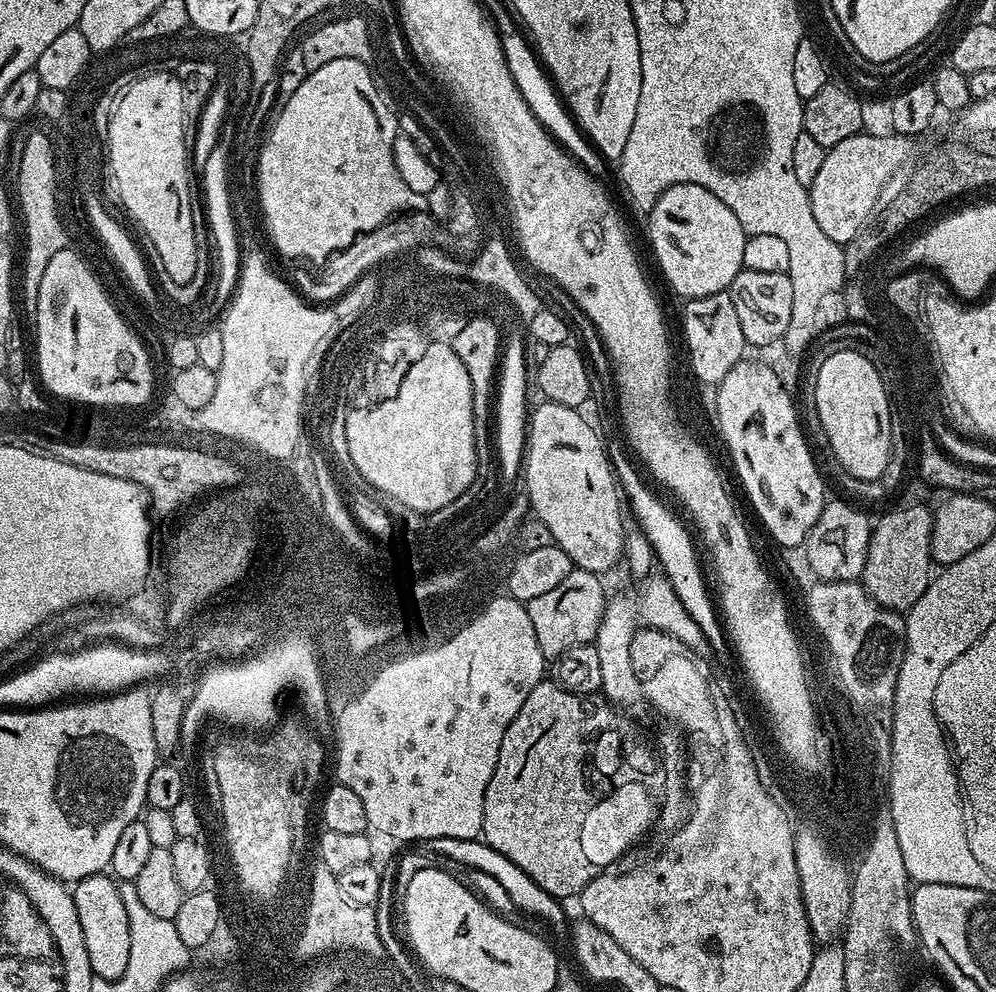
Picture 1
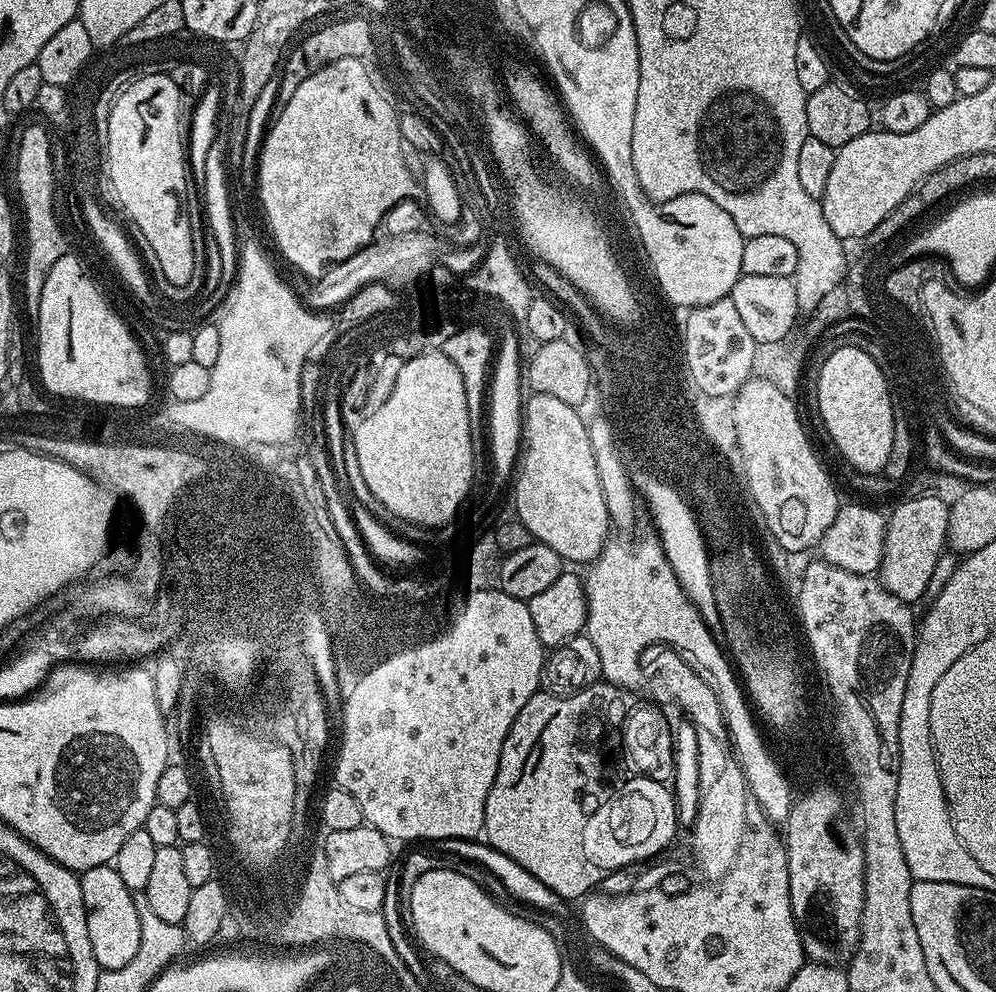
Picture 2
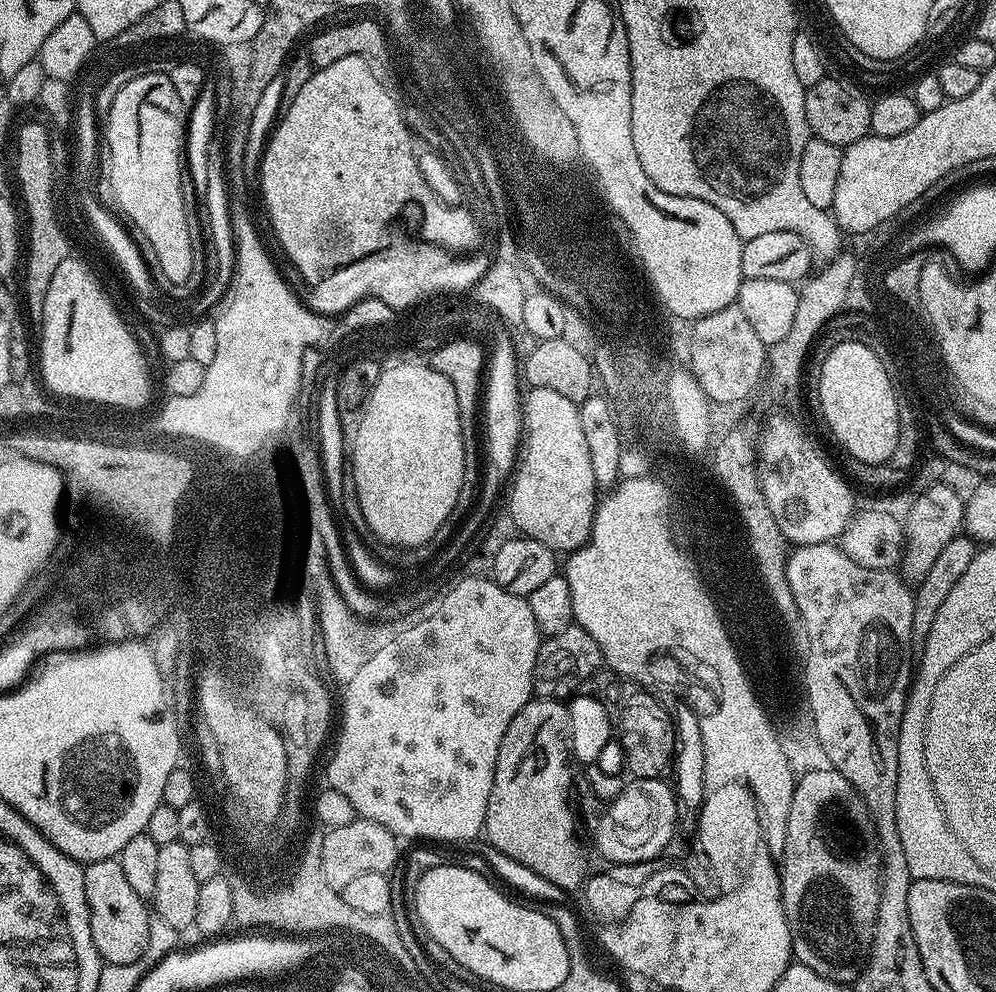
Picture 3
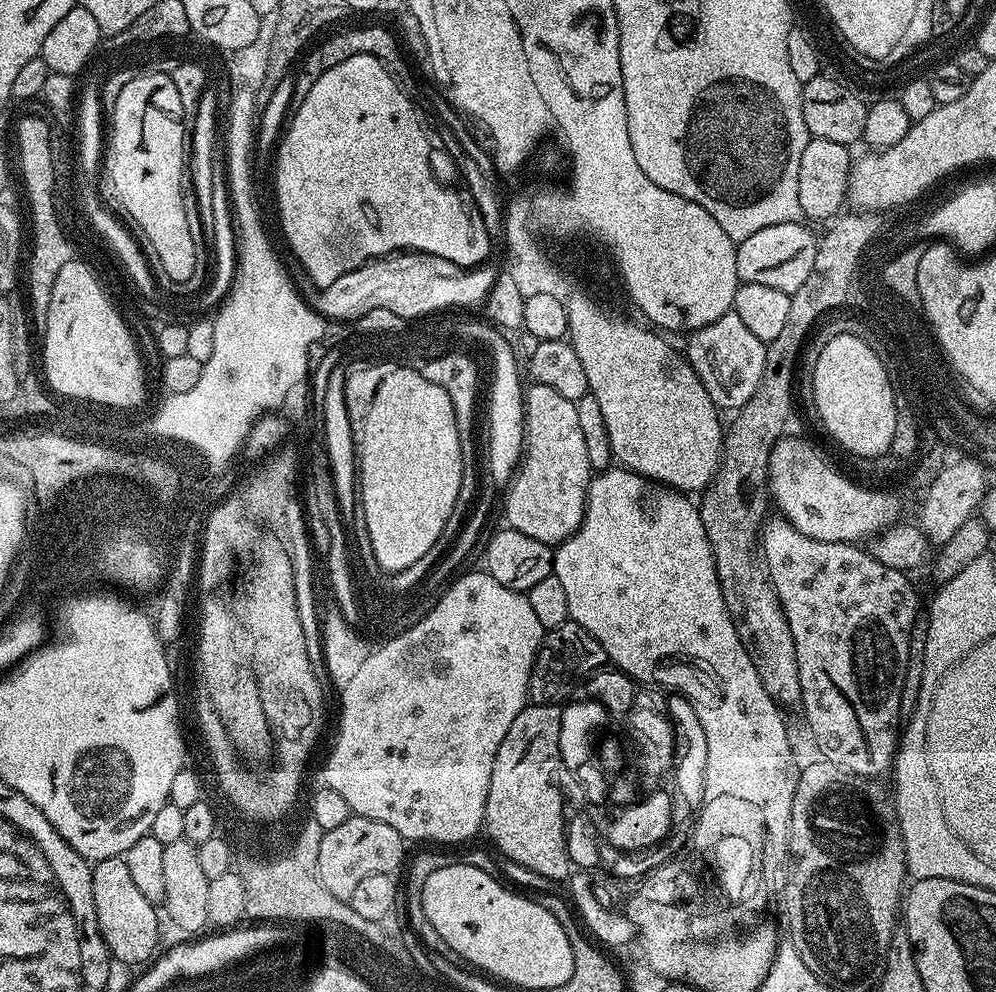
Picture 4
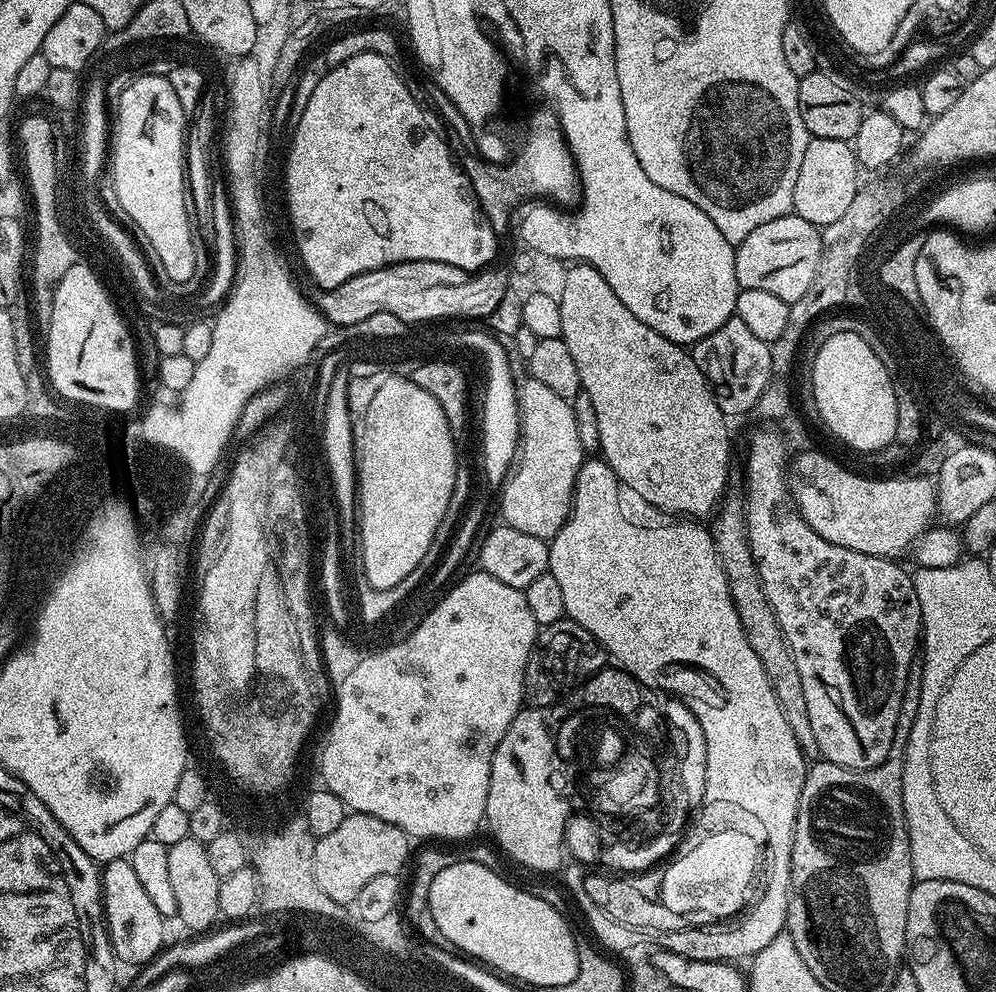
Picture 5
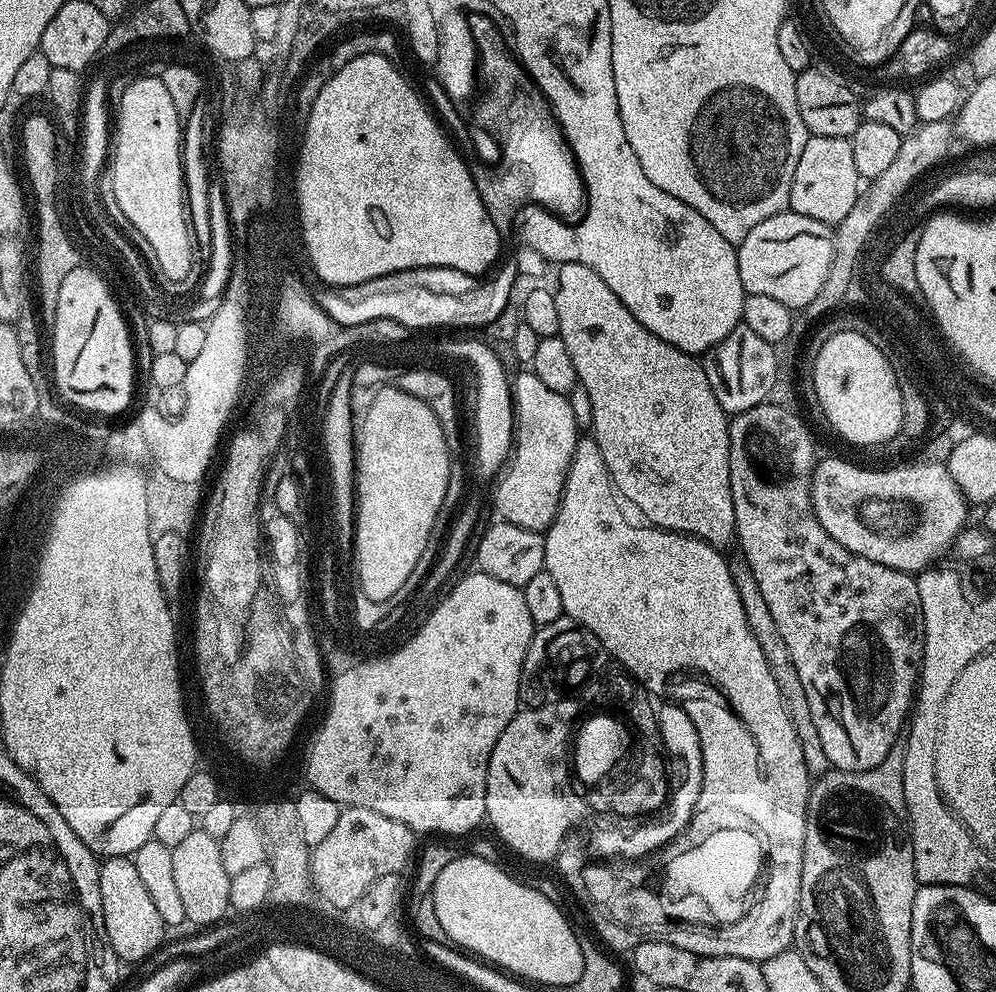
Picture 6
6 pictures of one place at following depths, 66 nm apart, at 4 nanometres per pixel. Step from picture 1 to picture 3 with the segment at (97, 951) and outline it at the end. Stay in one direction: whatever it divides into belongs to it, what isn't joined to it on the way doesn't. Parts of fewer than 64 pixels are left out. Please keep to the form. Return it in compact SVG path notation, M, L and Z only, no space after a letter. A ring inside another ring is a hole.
M119 859L99 860L87 865L84 881L90 910L90 934L101 961L104 964L129 964L142 958L150 934L150 908L145 897L131 888Z

